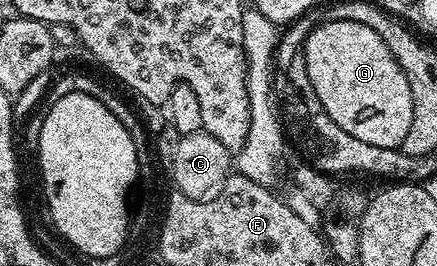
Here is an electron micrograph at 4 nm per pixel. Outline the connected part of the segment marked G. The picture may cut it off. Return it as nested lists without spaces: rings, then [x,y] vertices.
[[[354,21],[323,22],[313,28],[303,40],[302,54],[306,61],[306,73],[310,77],[311,94],[316,95],[319,110],[324,111],[334,125],[338,125],[350,137],[366,141],[366,145],[378,145],[385,149],[399,148],[400,142],[410,130],[410,117],[414,117],[414,101],[410,97],[410,81],[390,53],[383,35],[374,33],[364,23]]]

